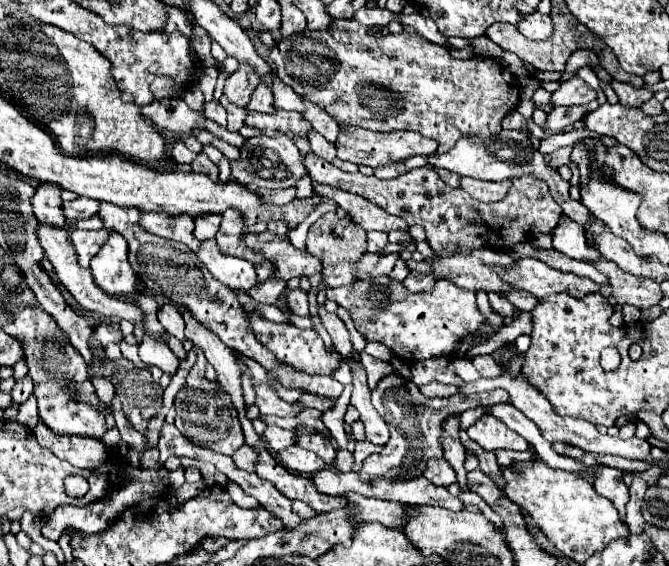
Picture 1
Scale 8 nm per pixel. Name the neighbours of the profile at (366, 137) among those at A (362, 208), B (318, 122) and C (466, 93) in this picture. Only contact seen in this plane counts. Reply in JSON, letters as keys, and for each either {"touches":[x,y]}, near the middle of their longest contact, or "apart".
{"A":"apart","B":{"touches":[337,134]},"C":{"touches":[398,130]}}

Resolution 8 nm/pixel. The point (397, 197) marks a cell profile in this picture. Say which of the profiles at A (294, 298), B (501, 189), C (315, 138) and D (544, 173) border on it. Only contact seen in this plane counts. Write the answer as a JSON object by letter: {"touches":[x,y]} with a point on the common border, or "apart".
{"A":"apart","B":{"touches":[486,202]},"C":{"touches":[320,156]},"D":{"touches":[547,186]}}

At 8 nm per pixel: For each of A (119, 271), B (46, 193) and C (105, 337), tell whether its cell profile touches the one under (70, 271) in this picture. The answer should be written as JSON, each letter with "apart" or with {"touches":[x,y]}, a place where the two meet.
{"A":{"touches":[100,288]},"B":{"touches":[54,226]},"C":{"touches":[111,319]}}

